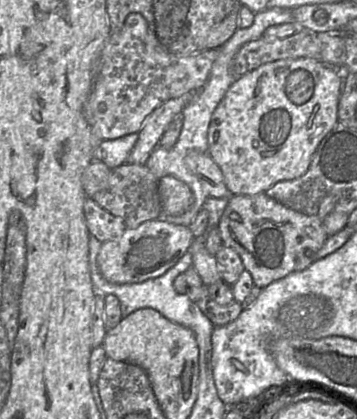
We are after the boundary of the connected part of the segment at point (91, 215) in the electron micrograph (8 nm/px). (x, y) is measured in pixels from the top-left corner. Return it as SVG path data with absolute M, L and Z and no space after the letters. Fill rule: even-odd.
M85 197L84 215L89 234L101 243L118 240L127 228L121 218L104 210L92 197Z

